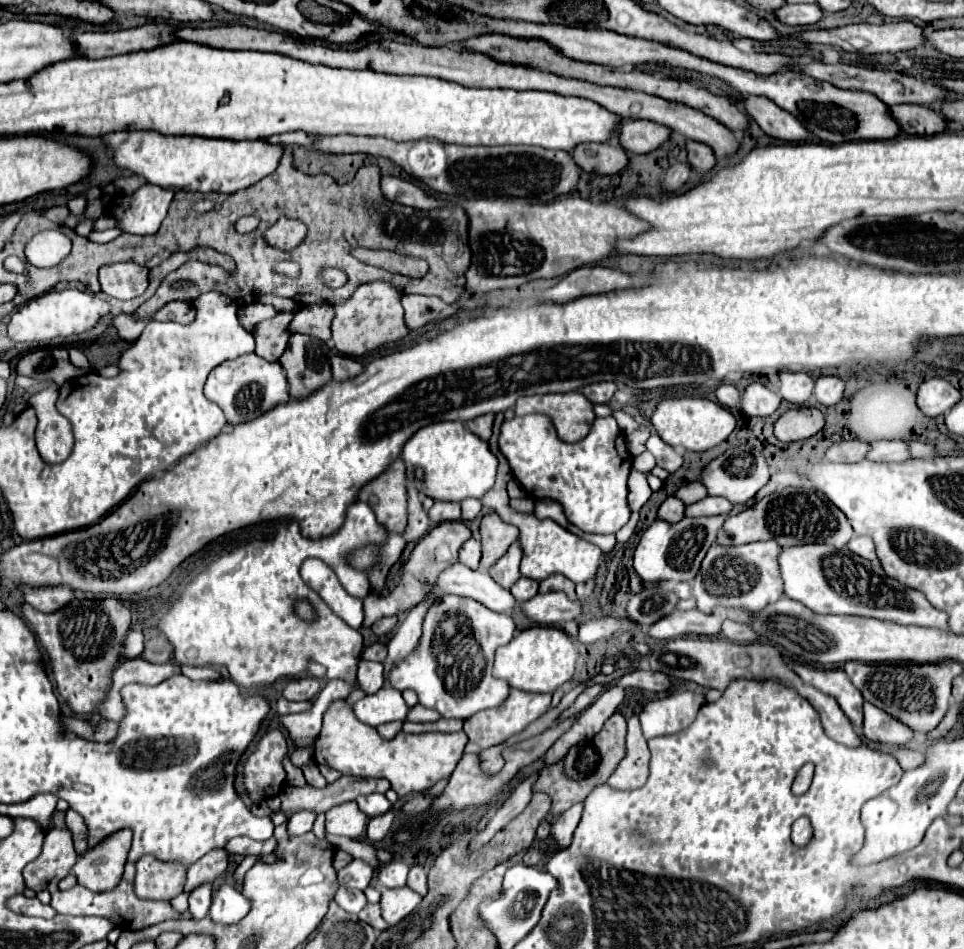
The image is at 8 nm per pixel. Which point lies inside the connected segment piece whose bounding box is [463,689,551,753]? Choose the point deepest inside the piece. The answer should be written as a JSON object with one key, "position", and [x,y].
{"position":[492,726]}

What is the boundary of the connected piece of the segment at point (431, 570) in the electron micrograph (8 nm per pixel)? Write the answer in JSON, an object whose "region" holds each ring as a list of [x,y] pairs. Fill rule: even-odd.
{"region":[[[449,521],[449,523],[441,523],[437,527],[433,527],[429,531],[429,535],[425,535],[425,539],[421,539],[415,549],[411,551],[409,561],[403,567],[403,577],[401,577],[401,585],[389,595],[389,597],[381,597],[381,595],[367,595],[363,599],[363,611],[365,611],[365,619],[367,619],[367,627],[371,627],[377,619],[387,617],[387,615],[399,615],[401,611],[407,611],[411,607],[415,607],[419,601],[423,601],[427,597],[427,593],[433,589],[437,575],[453,565],[457,561],[457,551],[459,547],[471,537],[471,531],[465,523],[461,521]]]}

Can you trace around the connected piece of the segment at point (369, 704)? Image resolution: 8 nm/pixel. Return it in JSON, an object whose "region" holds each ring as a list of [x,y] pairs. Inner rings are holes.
{"region":[[[385,685],[375,695],[365,695],[353,707],[357,719],[371,727],[379,727],[391,721],[405,721],[409,713],[401,692],[390,685]]]}

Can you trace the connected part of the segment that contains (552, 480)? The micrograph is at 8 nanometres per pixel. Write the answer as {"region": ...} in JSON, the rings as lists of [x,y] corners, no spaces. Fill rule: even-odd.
{"region":[[[525,415],[525,417],[513,417],[509,421],[503,421],[501,435],[499,435],[499,449],[507,457],[513,477],[521,483],[521,487],[535,499],[549,497],[557,499],[569,523],[579,527],[587,533],[617,533],[631,515],[629,503],[627,503],[627,477],[631,471],[633,457],[627,451],[625,435],[617,427],[617,421],[613,417],[597,417],[589,435],[577,443],[565,443],[557,437],[557,431],[553,427],[553,421],[545,415]]]}

